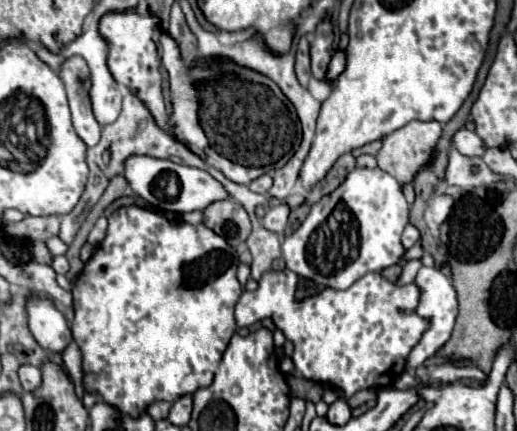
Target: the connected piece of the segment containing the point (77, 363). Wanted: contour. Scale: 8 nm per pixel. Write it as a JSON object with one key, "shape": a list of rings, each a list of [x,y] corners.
{"shape":[[[69,345],[65,351],[63,351],[63,361],[65,361],[65,367],[69,369],[73,381],[75,381],[75,393],[79,399],[83,399],[83,381],[81,381],[81,353],[79,353],[79,347],[77,345]]]}

